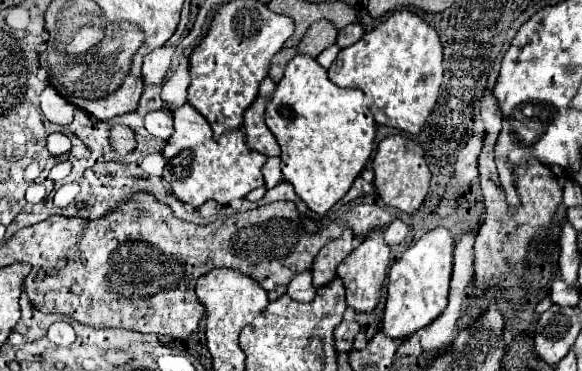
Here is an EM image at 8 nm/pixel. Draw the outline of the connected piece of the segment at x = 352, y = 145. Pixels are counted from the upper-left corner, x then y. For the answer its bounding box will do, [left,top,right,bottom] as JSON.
[266,54,376,214]

